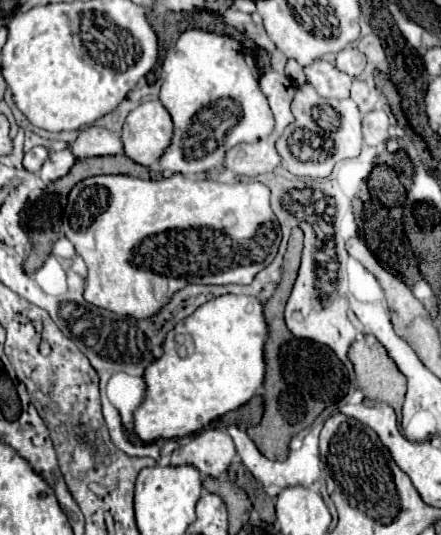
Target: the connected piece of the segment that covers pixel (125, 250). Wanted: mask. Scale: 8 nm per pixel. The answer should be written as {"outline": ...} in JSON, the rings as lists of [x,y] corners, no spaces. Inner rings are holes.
{"outline":[[[181,173],[159,181],[131,175],[89,177],[71,189],[61,231],[89,267],[85,301],[135,319],[157,315],[179,289],[191,283],[249,285],[255,275],[275,259],[281,243],[281,229],[269,207],[269,187],[259,181],[239,181],[235,185],[197,181]]]}

